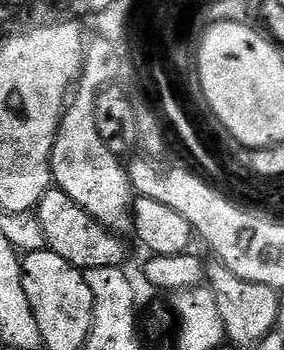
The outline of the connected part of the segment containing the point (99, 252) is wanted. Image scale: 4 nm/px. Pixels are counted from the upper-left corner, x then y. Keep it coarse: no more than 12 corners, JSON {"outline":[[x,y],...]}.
{"outline":[[66,192],[34,213],[47,249],[86,271],[125,265],[121,235]]}

